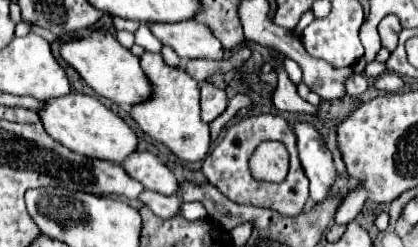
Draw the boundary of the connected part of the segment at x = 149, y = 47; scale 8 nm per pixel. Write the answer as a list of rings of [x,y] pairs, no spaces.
[[[140,24],[140,28],[136,30],[134,36],[136,36],[136,44],[142,46],[146,52],[152,52],[152,54],[160,54],[162,52],[162,42],[150,34],[146,24]]]

